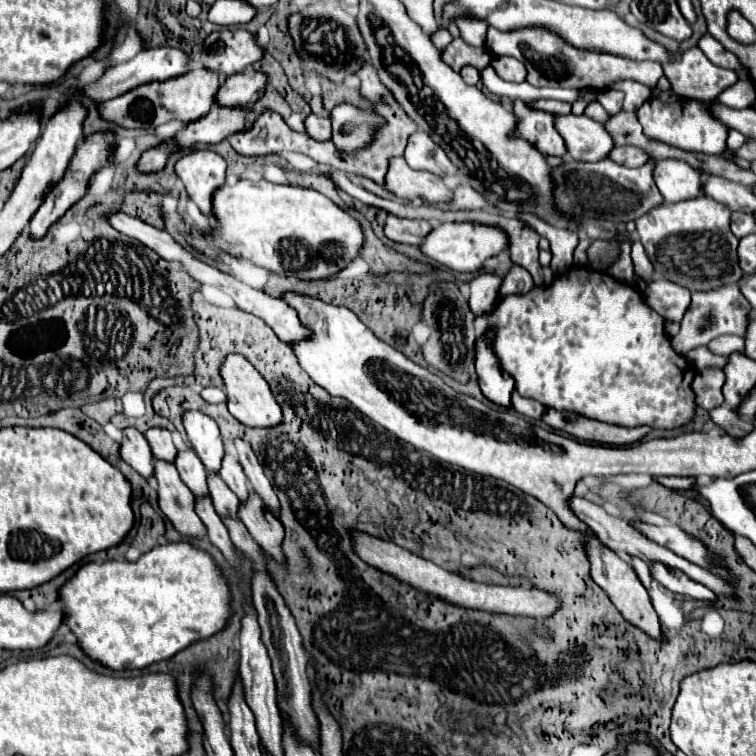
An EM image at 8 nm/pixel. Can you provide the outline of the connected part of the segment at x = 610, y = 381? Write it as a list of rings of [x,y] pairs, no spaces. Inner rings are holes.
[[[571,267],[565,275],[557,277],[549,287],[533,287],[527,295],[509,295],[509,297],[501,299],[497,303],[497,307],[495,307],[495,311],[491,315],[487,315],[487,321],[489,321],[489,327],[497,329],[493,349],[495,349],[497,357],[501,359],[501,369],[505,369],[507,373],[513,375],[515,389],[519,391],[519,395],[529,397],[529,399],[537,399],[545,407],[575,411],[575,413],[581,413],[585,417],[615,423],[615,425],[623,425],[623,427],[651,425],[653,429],[677,429],[677,427],[689,423],[693,419],[693,415],[695,415],[697,405],[695,405],[695,393],[691,389],[691,381],[695,377],[693,365],[689,369],[687,359],[673,351],[673,347],[669,343],[669,337],[665,335],[663,317],[659,313],[655,313],[653,309],[649,309],[649,305],[645,305],[643,297],[631,285],[619,283],[607,273],[595,271],[591,267]]]

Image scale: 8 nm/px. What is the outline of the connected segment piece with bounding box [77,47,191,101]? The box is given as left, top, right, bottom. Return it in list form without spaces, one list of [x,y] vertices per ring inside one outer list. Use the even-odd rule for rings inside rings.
[[[171,47],[147,49],[147,51],[137,53],[131,61],[125,61],[125,63],[119,63],[119,65],[107,69],[107,71],[103,73],[103,77],[97,79],[95,83],[77,85],[77,89],[79,89],[87,99],[91,99],[91,101],[107,101],[107,99],[119,97],[121,93],[127,93],[129,89],[135,89],[137,85],[145,85],[145,83],[151,83],[151,81],[165,81],[165,79],[179,77],[179,75],[187,73],[189,61],[191,61],[191,57],[185,55],[185,51],[181,51],[181,49],[171,49]],[[97,87],[101,89],[101,95],[97,95],[97,91],[95,91]]]

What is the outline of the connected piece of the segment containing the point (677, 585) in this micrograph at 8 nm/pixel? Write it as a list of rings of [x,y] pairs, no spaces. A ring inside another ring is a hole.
[[[649,565],[651,567],[651,575],[655,581],[659,581],[663,587],[681,593],[685,597],[691,599],[699,599],[699,601],[707,601],[707,603],[717,603],[717,595],[713,591],[709,591],[707,587],[691,581],[689,577],[685,577],[685,573],[679,573],[677,569],[667,569],[665,565]]]

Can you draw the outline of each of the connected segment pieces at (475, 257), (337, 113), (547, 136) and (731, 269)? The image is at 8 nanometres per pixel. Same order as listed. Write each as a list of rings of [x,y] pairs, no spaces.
[[[441,223],[421,243],[421,253],[427,259],[433,259],[445,269],[453,269],[459,273],[479,271],[485,259],[497,255],[503,249],[507,249],[507,235],[497,227],[487,227],[477,223]]]
[[[341,103],[331,111],[331,125],[331,141],[335,143],[337,151],[353,157],[357,151],[365,149],[365,145],[375,141],[375,133],[381,129],[381,125],[385,125],[385,121],[381,121],[381,115],[375,111],[359,109],[351,103]]]
[[[521,99],[513,103],[513,113],[517,115],[517,133],[519,137],[527,139],[533,147],[537,147],[545,155],[563,157],[567,153],[563,137],[557,133],[553,125],[553,115],[545,111],[529,109]]]
[[[699,195],[695,199],[679,201],[679,203],[665,203],[647,215],[635,221],[639,241],[643,243],[649,261],[653,263],[653,273],[657,279],[673,281],[685,289],[693,291],[711,291],[729,283],[737,283],[743,277],[741,267],[737,265],[737,243],[739,239],[729,231],[731,211],[727,205],[721,205],[707,195]]]

